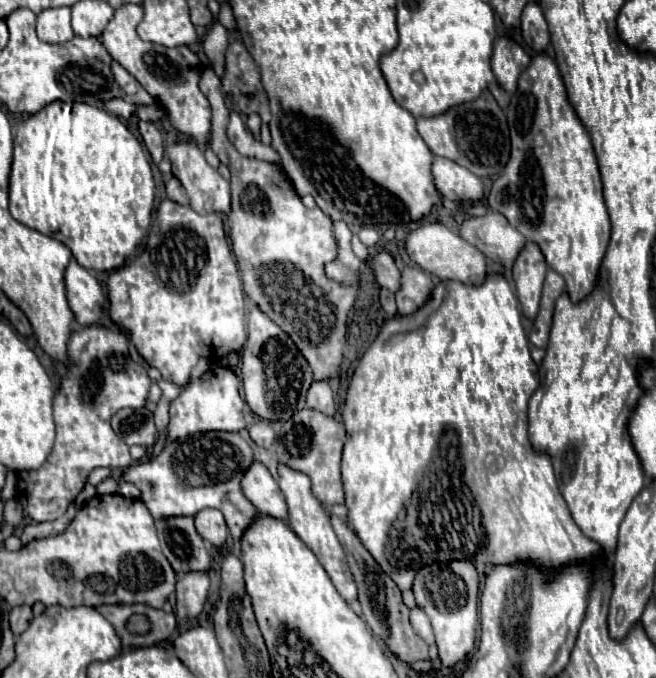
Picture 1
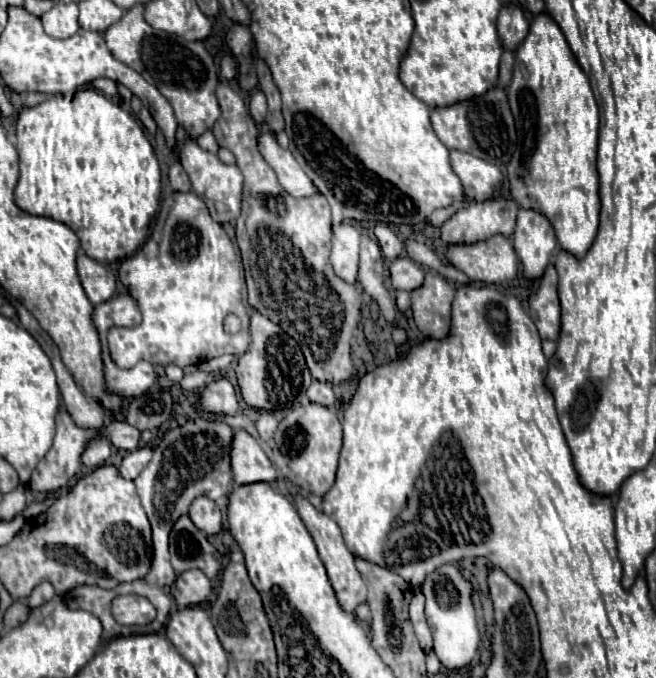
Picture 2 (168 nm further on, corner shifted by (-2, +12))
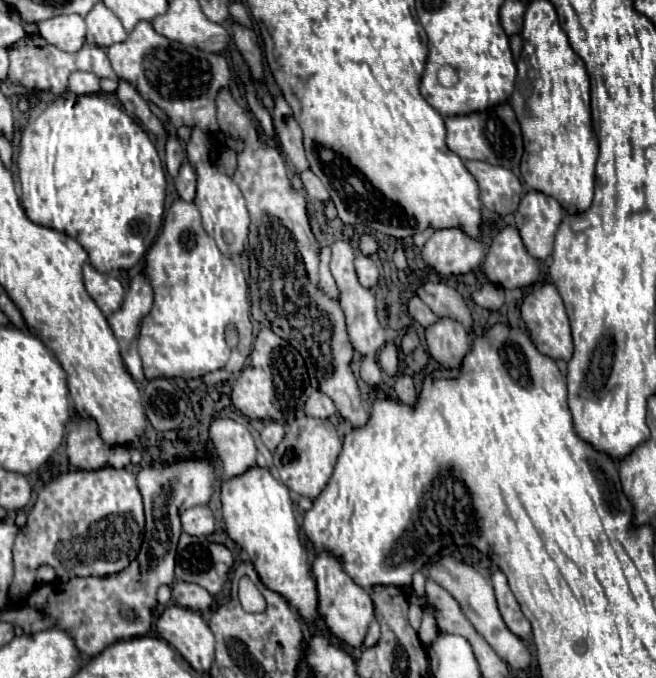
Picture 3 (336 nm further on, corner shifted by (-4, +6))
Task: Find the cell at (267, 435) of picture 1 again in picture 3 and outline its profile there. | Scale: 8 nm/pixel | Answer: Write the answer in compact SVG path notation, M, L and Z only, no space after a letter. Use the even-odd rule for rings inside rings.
M266 422L264 430L260 432L262 434L262 442L266 444L268 450L276 450L276 446L282 442L284 438L284 426L280 422Z

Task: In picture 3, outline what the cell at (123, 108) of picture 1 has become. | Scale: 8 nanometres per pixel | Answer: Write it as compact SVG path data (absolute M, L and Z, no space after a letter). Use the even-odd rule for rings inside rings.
M76 72L70 76L68 90L74 94L98 94L100 92L100 78L90 72Z

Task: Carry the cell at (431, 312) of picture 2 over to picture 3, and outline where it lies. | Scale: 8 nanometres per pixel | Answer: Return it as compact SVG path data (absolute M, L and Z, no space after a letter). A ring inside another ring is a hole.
M438 318L424 330L430 356L444 368L460 366L470 348L470 334L452 318Z

